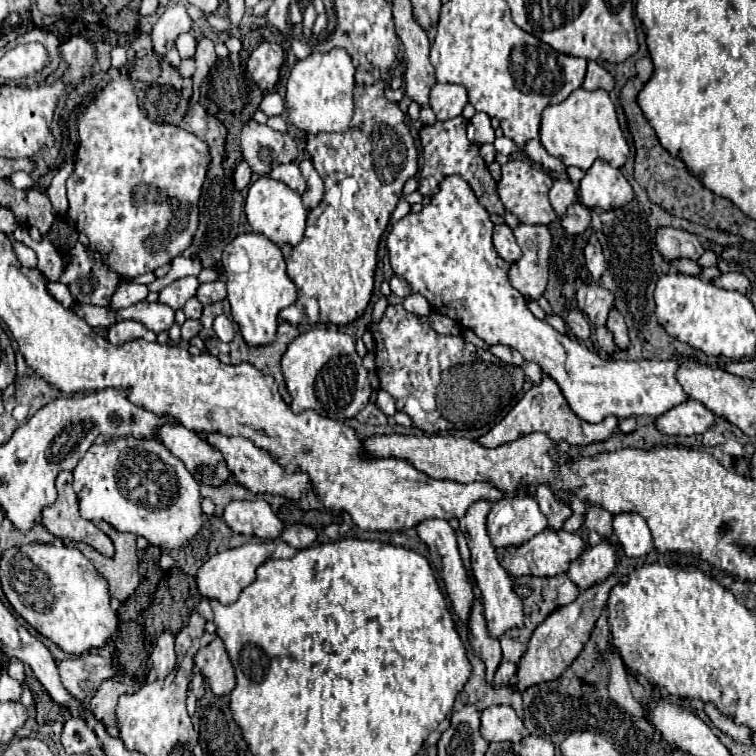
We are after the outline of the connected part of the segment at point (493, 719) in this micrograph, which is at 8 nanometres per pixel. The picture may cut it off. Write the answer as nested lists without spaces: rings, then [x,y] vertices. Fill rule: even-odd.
[[[491,705],[481,713],[481,735],[487,741],[513,741],[519,743],[523,721],[511,705]]]

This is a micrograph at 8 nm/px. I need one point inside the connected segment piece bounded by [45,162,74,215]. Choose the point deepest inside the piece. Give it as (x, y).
(57, 194)

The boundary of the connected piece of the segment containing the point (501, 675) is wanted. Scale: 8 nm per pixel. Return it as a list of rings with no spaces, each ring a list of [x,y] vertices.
[[[501,661],[497,673],[495,673],[495,679],[493,683],[495,685],[509,685],[515,681],[515,673],[517,673],[517,665],[515,663],[509,663],[509,661]]]

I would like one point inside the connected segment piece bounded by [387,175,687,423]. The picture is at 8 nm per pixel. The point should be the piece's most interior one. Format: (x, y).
(445, 252)

